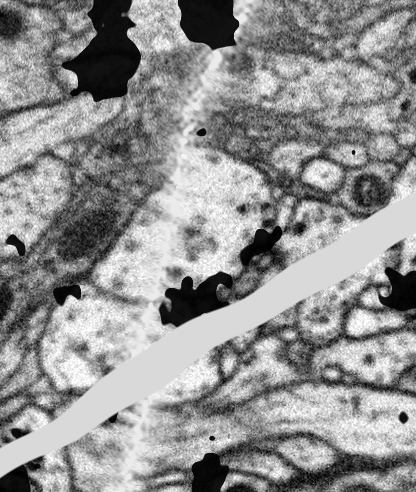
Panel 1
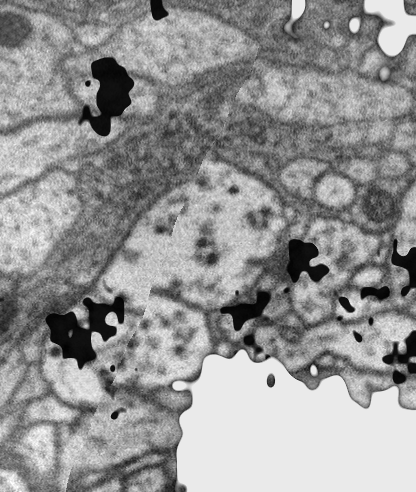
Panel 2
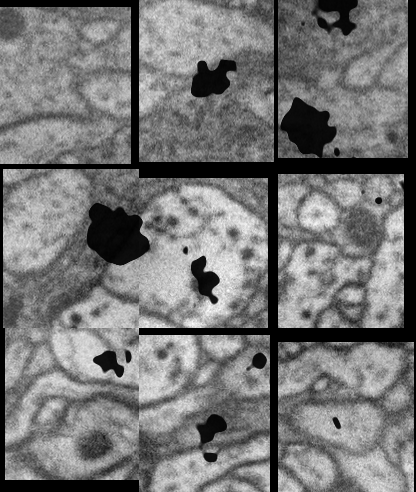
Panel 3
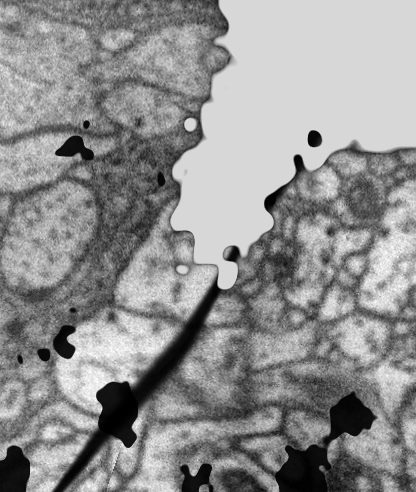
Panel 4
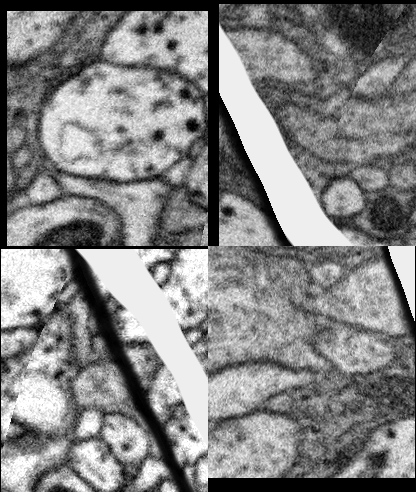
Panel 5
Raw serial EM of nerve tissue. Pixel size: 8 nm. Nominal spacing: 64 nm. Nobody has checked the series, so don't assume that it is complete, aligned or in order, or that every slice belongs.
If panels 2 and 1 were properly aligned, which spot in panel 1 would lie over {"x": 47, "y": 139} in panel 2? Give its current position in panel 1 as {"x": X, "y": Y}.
{"x": 42, "y": 127}

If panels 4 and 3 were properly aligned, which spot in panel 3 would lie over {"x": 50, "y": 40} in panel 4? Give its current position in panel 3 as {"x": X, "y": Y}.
{"x": 42, "y": 33}

